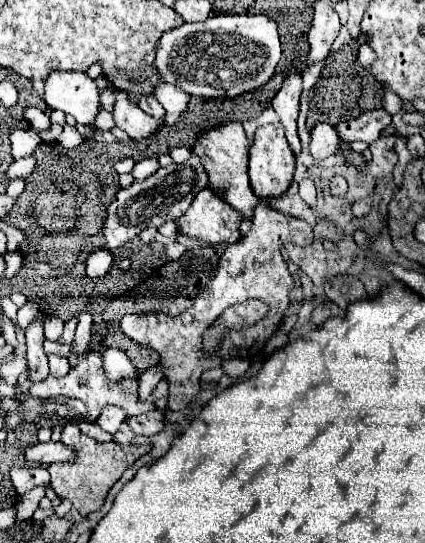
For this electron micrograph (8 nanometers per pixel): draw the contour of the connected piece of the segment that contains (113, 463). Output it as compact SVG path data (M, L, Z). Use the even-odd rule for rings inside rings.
M66 424L62 432L62 442L74 450L76 458L70 462L54 462L48 466L48 472L52 476L52 490L60 500L70 500L72 506L82 514L88 516L90 512L96 512L102 508L104 498L108 490L118 482L118 478L124 474L128 466L132 466L142 454L146 454L152 444L142 446L120 446L114 442L96 442L88 436L84 436L76 424Z

